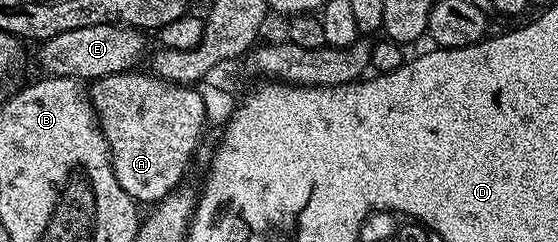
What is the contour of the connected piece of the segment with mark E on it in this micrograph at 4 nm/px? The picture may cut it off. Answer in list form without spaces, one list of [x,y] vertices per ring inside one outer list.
[[[119,24],[83,26],[83,30],[66,30],[50,40],[40,41],[37,64],[45,76],[69,76],[73,80],[92,82],[112,72],[127,72],[138,67],[146,55],[144,31],[122,28]]]

